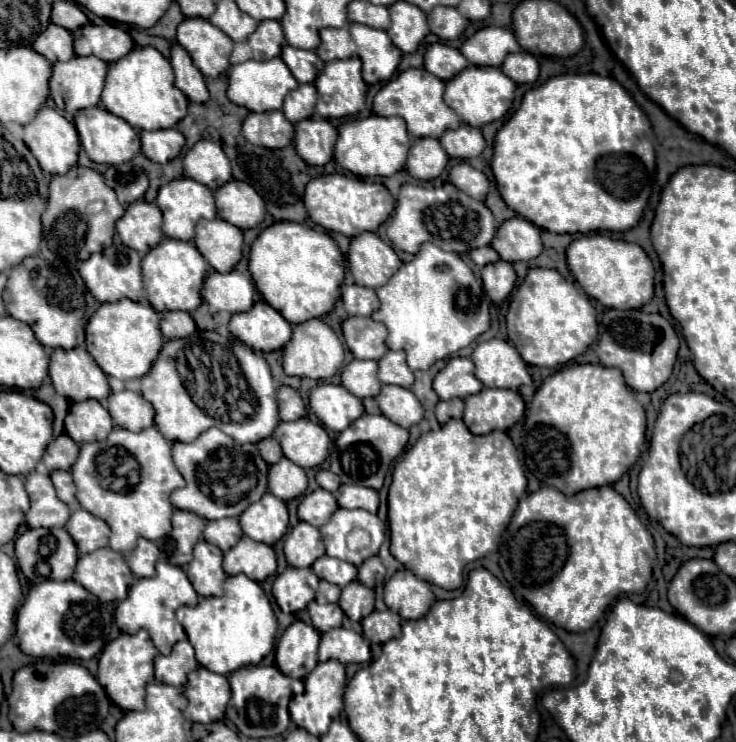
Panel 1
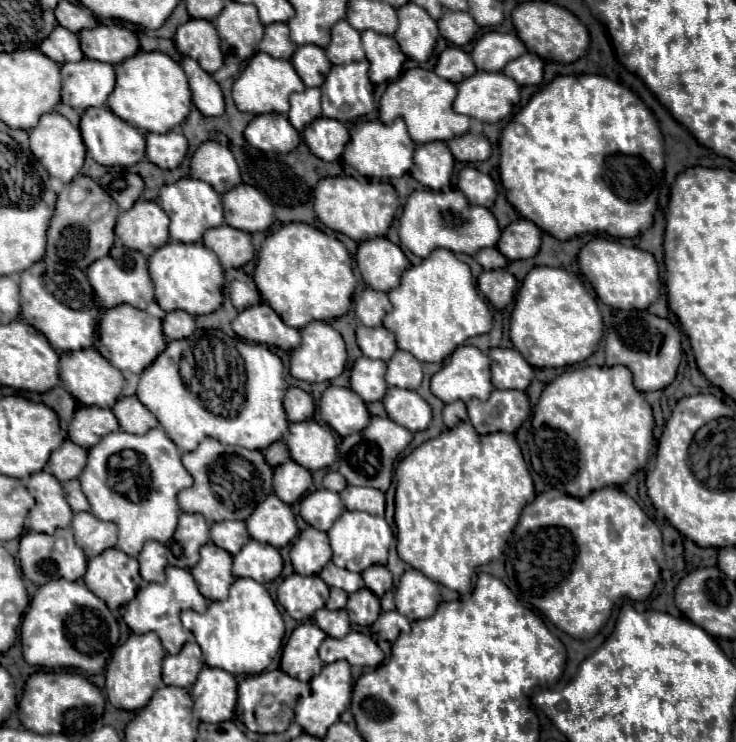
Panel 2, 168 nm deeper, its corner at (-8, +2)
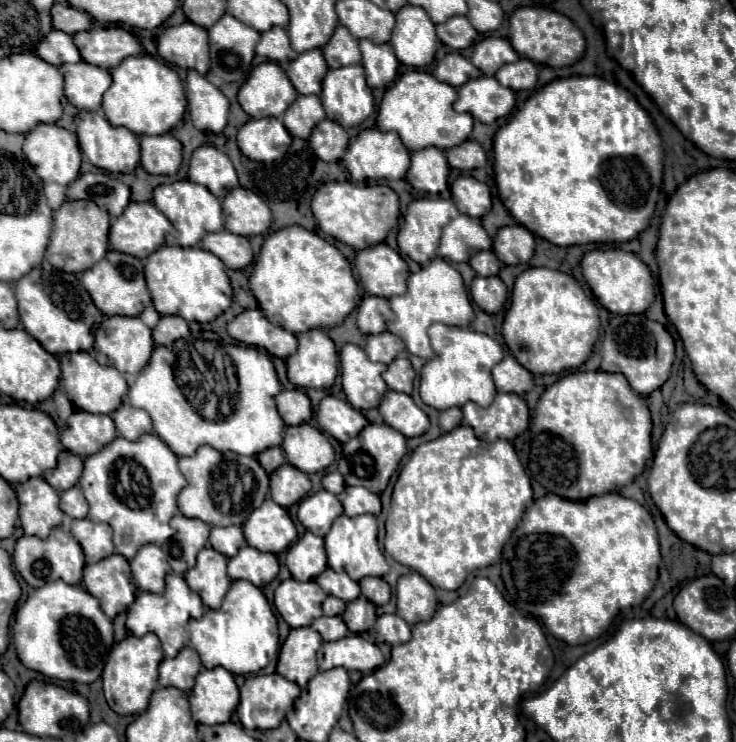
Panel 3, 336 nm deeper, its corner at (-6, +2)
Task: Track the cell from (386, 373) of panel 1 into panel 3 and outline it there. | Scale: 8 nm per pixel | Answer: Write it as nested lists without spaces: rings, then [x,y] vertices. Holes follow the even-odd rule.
[[[404,354],[404,356],[398,356],[392,364],[388,364],[388,370],[384,372],[384,382],[394,392],[410,394],[412,386],[414,386],[414,376],[416,376],[416,372]]]

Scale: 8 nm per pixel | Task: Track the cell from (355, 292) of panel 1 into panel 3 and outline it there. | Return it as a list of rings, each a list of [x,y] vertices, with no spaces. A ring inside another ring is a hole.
[[[366,296],[358,306],[358,328],[362,334],[382,334],[390,318],[392,310],[386,298]]]

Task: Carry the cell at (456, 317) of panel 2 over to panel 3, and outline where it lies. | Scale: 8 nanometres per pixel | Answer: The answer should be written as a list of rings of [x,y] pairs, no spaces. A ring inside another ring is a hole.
[[[430,260],[426,266],[422,266],[420,272],[410,274],[408,292],[404,296],[392,296],[390,308],[394,320],[388,322],[388,332],[400,336],[410,354],[416,354],[426,360],[432,358],[432,346],[428,338],[430,324],[442,322],[452,326],[468,326],[474,320],[474,310],[466,296],[462,276],[446,260]]]

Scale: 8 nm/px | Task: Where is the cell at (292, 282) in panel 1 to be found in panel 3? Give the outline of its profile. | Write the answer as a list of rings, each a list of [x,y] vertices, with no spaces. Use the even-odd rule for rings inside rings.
[[[302,226],[282,228],[264,240],[250,274],[250,290],[268,320],[292,334],[340,326],[360,302],[348,260],[336,246]]]

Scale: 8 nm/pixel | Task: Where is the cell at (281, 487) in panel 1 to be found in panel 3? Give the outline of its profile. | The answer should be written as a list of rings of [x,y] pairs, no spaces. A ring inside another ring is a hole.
[[[290,464],[280,466],[270,474],[270,496],[282,508],[290,508],[310,492],[310,480],[298,468]]]

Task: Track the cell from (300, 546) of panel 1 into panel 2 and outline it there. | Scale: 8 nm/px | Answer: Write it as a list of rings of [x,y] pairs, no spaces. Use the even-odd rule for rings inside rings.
[[[308,526],[306,530],[300,532],[298,540],[294,542],[290,550],[290,558],[296,572],[302,572],[306,576],[318,574],[332,558],[328,534]]]

